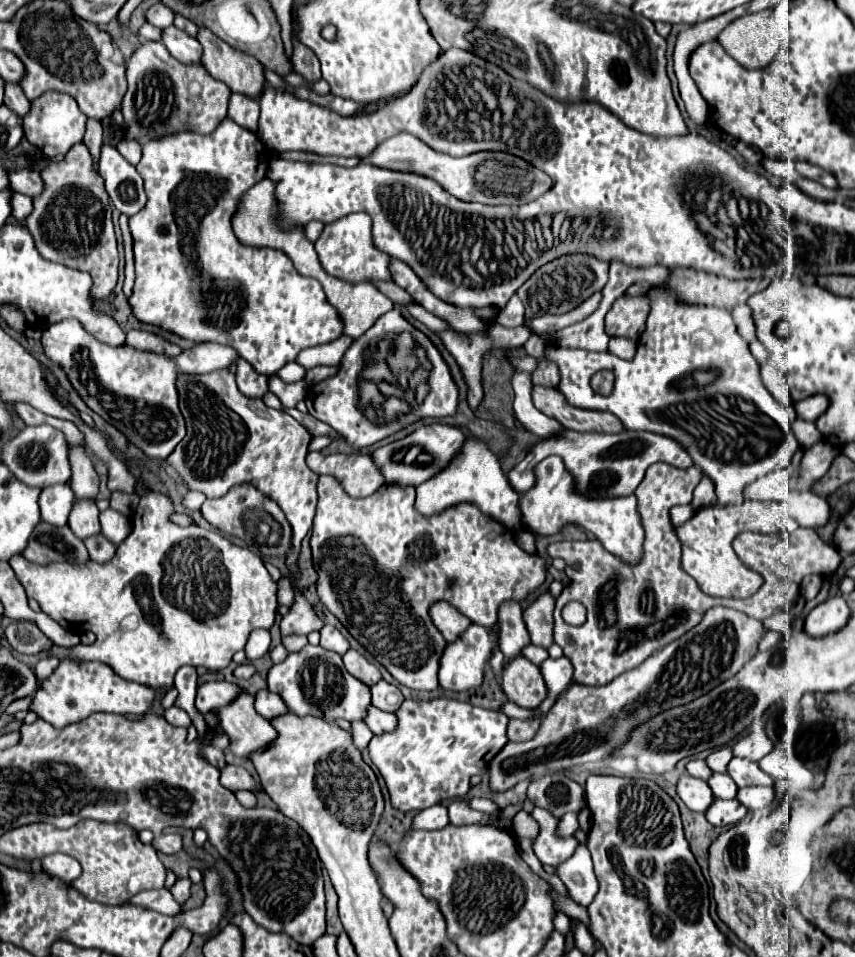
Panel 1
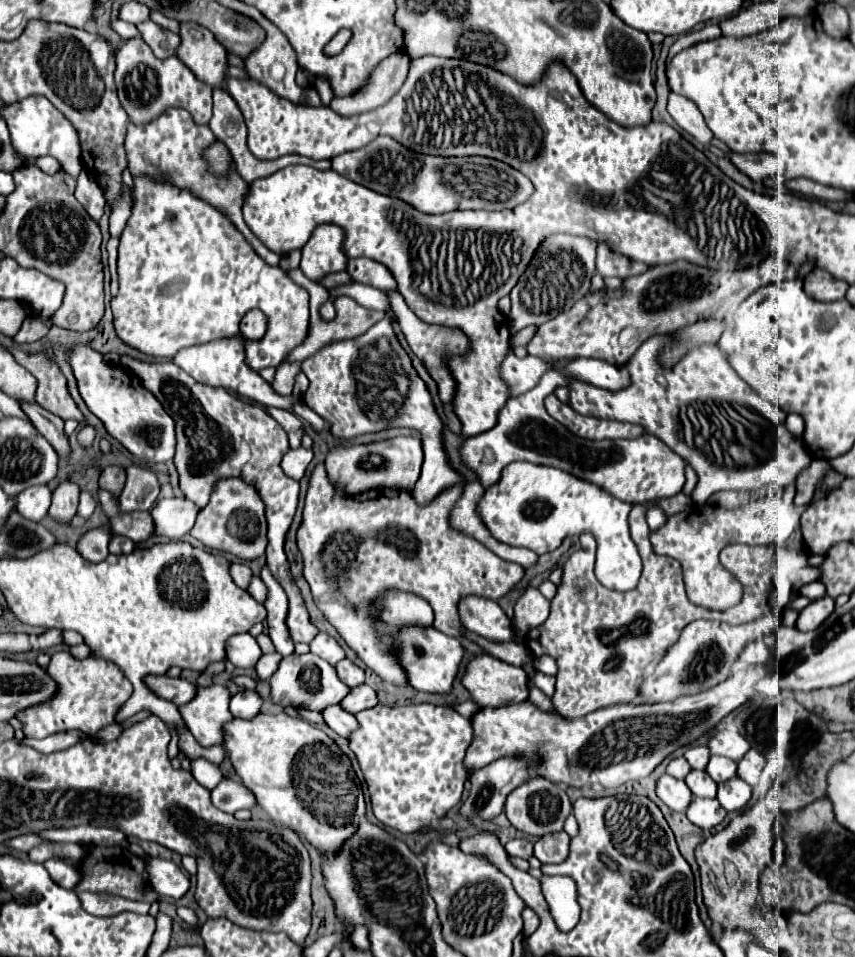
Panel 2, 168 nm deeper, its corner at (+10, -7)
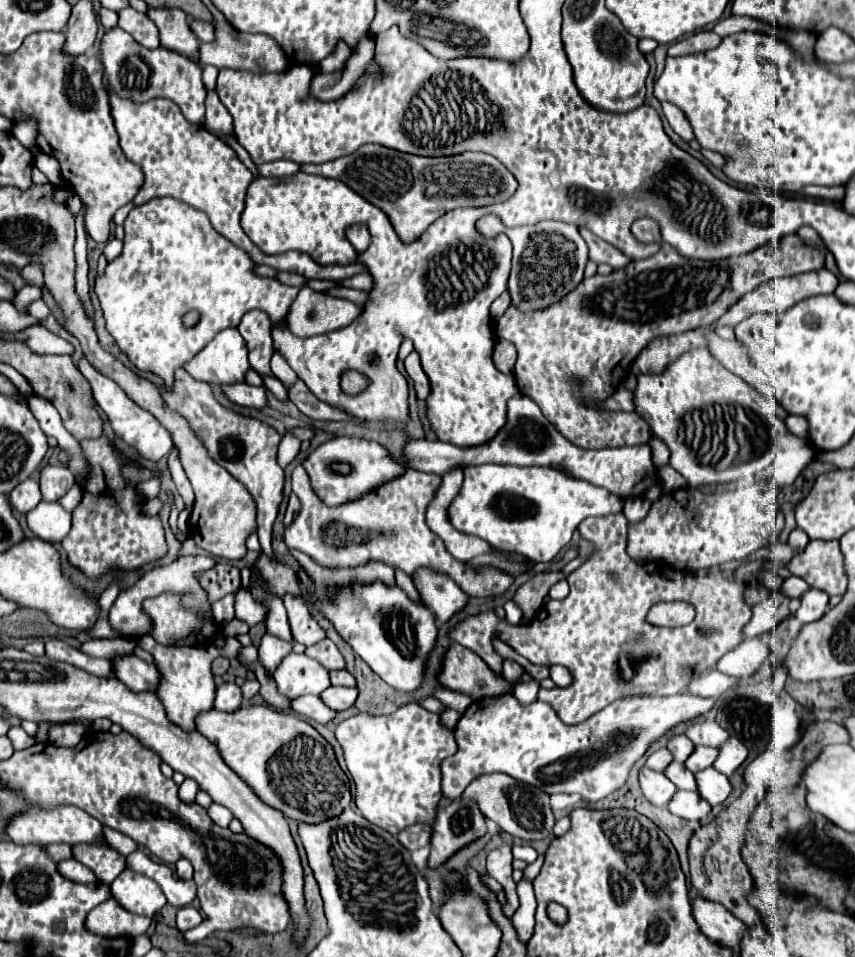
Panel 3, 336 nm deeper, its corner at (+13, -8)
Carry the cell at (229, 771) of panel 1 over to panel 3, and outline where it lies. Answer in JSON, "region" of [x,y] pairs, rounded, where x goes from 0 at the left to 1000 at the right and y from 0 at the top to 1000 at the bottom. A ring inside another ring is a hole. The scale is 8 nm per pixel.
{"region":[[[248,839],[243,843],[243,852],[250,860],[257,860],[257,864],[267,864],[267,860],[271,858],[271,847],[257,839]]]}

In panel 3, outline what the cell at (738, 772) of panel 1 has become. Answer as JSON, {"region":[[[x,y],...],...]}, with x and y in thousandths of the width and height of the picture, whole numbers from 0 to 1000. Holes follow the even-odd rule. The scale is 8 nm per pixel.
{"region":[[[814,781],[812,789],[807,789],[807,793],[800,797],[809,808],[828,804],[835,799],[835,795],[840,793],[840,783],[833,781]]]}

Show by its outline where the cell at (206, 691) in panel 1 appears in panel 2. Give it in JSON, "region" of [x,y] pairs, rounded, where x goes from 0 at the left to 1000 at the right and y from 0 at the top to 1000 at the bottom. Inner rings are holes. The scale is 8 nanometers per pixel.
{"region":[[[191,704],[188,708],[179,706],[179,708],[170,708],[177,717],[177,721],[191,729],[202,734],[205,738],[212,738],[216,734],[221,734],[228,727],[228,717],[223,713],[219,713],[216,708],[198,708],[195,704]]]}

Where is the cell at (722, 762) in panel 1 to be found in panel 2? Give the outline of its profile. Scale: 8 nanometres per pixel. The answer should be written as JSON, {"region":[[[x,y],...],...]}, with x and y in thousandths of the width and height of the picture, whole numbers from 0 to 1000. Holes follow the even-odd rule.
{"region":[[[808,780],[801,784],[799,788],[804,792],[804,796],[808,798],[808,803],[815,805],[825,805],[827,796],[829,796],[829,782],[827,780]]]}

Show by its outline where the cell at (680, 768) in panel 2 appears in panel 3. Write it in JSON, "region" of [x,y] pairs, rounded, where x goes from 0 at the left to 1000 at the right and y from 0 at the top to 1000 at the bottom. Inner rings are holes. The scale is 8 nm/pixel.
{"region":[[[772,783],[772,785],[767,785],[767,787],[763,787],[763,789],[758,791],[756,801],[763,804],[763,806],[772,806],[772,808],[777,808],[779,801],[781,801],[784,797],[786,797],[786,789],[784,789],[784,785],[781,785],[781,783]]]}

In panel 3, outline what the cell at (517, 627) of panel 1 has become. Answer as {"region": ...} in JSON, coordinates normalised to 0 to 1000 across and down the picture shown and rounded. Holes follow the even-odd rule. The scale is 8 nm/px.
{"region":[[[491,597],[484,603],[494,628],[508,638],[515,651],[524,651],[533,641],[547,632],[547,622],[522,601],[508,597]]]}

